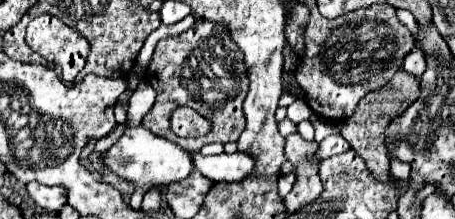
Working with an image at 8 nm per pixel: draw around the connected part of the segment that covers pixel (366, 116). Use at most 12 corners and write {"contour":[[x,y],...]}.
{"contour":[[405,71],[361,99],[343,139],[399,197],[389,177],[384,132],[419,97],[421,77]]}

